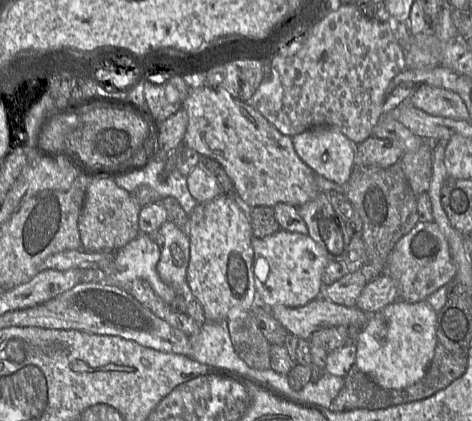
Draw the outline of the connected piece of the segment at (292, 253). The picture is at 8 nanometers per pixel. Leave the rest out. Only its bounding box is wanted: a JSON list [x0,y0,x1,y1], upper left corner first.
[251,229,329,307]

